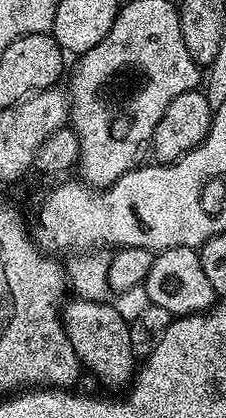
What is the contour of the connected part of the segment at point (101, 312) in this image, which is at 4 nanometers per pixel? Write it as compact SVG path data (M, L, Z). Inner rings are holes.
M68 300L62 306L63 329L80 366L87 369L103 385L111 389L130 386L136 372L135 345L131 342L132 326L121 317L117 309L103 301Z

